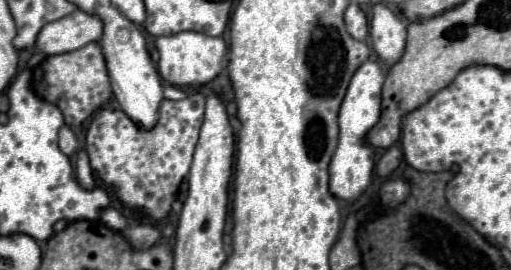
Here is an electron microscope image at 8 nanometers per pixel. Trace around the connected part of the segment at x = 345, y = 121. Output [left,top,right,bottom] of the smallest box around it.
[329,60,385,202]

